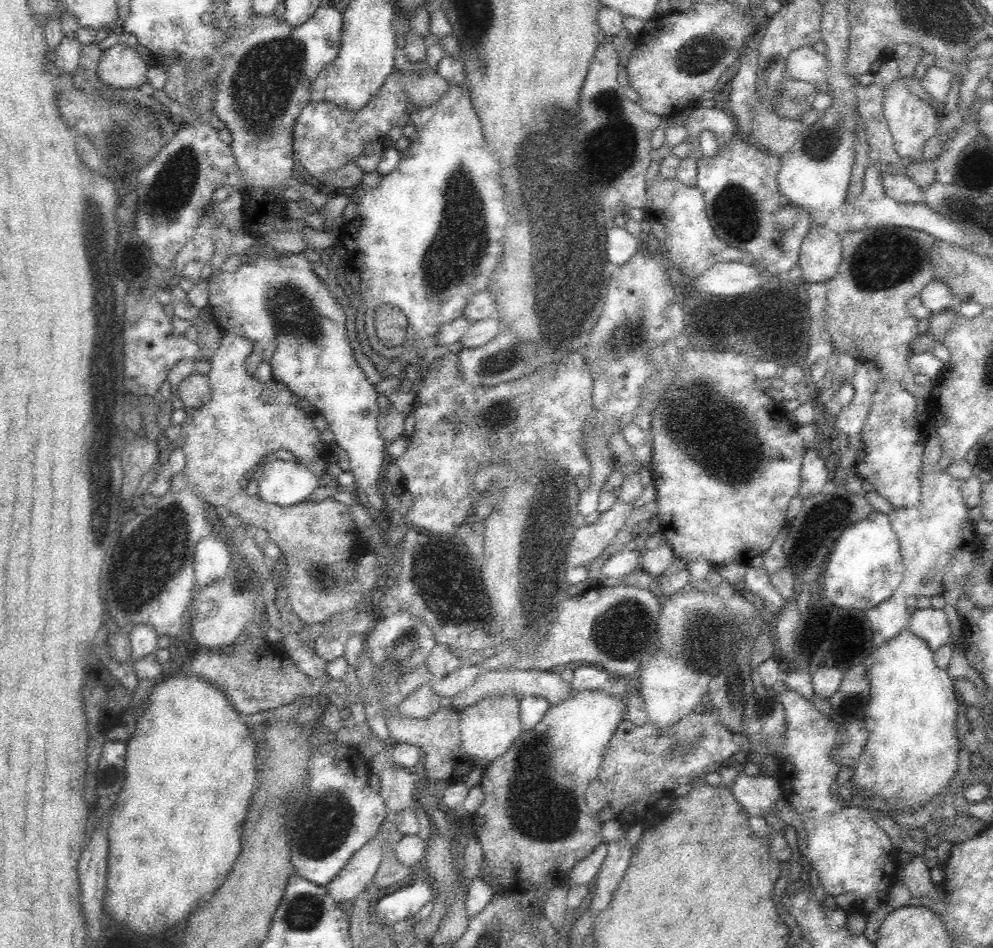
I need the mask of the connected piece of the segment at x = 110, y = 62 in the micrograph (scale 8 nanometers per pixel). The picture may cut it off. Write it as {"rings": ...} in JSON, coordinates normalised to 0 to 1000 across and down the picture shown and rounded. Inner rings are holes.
{"rings":[[[117,45],[104,53],[98,77],[112,94],[139,93],[147,88],[148,68],[135,50]]]}

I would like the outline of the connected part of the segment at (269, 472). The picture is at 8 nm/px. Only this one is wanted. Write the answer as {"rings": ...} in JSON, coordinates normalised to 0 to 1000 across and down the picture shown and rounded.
{"rings":[[[275,484],[261,491],[263,496],[260,506],[260,522],[266,530],[282,533],[283,535],[292,535],[295,532],[304,530],[311,525],[317,515],[324,512],[321,507],[321,500],[304,489],[301,486],[286,486],[283,484]]]}

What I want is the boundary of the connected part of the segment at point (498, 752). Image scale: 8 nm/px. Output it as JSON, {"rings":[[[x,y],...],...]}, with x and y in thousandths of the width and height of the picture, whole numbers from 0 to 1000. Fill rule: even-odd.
{"rings":[[[502,732],[502,734],[489,734],[481,743],[476,743],[463,750],[462,773],[464,774],[465,792],[475,803],[495,805],[516,788],[526,772],[523,741],[524,736],[519,732]]]}

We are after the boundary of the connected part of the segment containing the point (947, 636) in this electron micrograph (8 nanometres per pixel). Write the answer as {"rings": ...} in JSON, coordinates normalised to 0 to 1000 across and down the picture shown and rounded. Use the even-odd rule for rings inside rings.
{"rings":[[[938,640],[923,642],[916,649],[913,665],[931,675],[939,687],[958,676],[957,658],[950,643],[941,643]]]}

